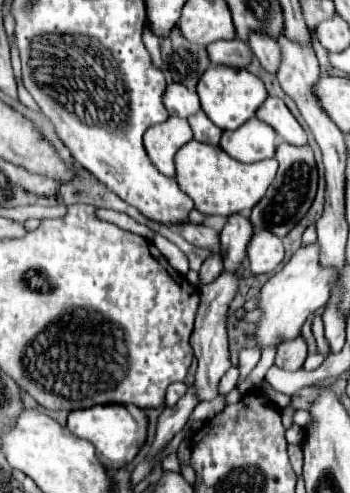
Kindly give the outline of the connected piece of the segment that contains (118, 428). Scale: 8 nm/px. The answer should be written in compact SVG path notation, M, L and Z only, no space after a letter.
M93 406L89 410L73 410L67 418L67 430L81 438L87 440L95 446L95 454L99 462L105 468L123 468L127 466L139 452L139 448L145 442L147 436L147 416L145 410L137 406Z

